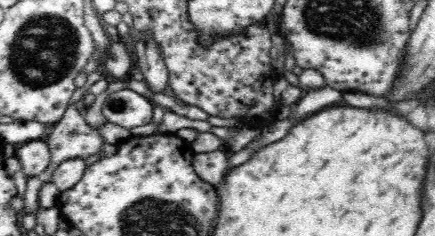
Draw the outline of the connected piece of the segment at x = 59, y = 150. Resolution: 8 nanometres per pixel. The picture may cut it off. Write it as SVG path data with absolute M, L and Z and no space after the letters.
M71 101L63 117L56 122L47 136L50 149L49 165L37 177L42 183L52 182L53 173L67 160L83 159L101 155L105 144L95 126L85 120L85 112L77 108L77 101Z

